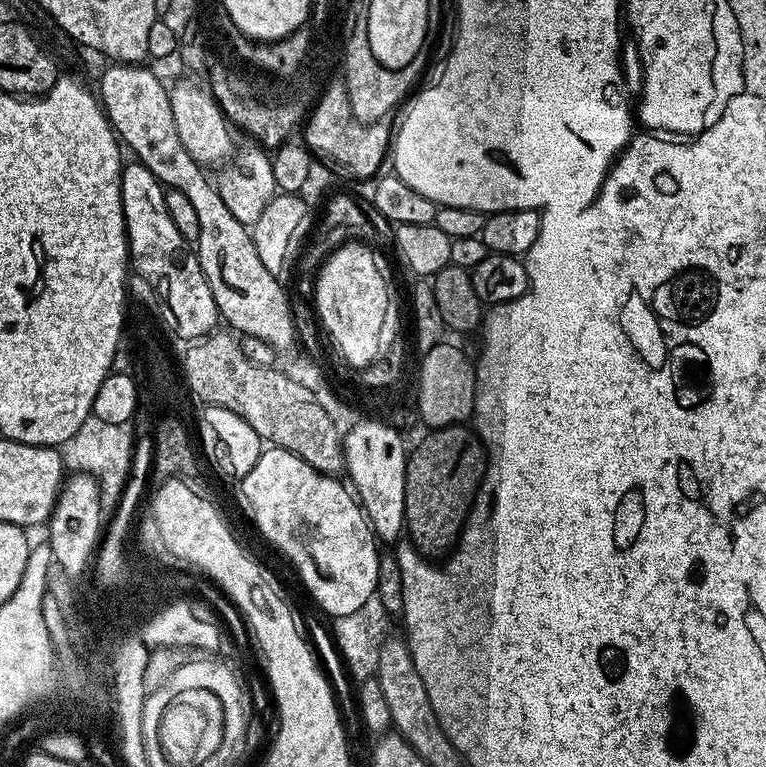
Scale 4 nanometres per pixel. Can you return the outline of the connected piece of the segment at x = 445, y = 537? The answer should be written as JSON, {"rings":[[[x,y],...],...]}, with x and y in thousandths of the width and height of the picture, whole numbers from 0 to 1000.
{"rings":[[[610,551],[565,558],[557,566],[560,568],[544,576],[539,589],[537,585],[531,591],[527,687],[530,699],[548,718],[544,721],[574,728],[599,705],[611,682],[616,656],[627,641],[627,630],[637,610],[637,592],[625,567]]]}

